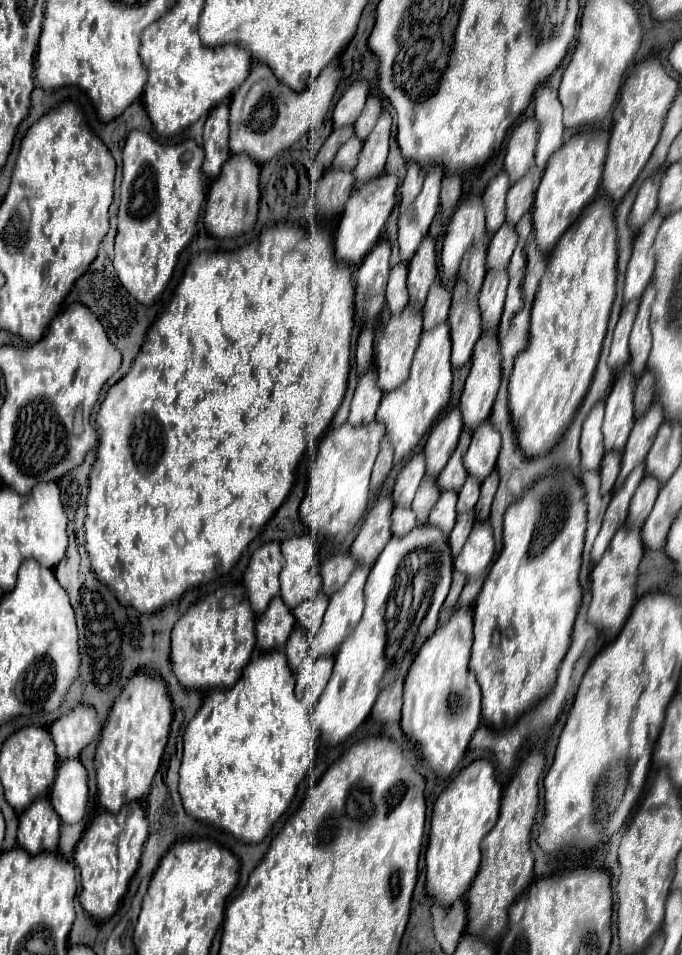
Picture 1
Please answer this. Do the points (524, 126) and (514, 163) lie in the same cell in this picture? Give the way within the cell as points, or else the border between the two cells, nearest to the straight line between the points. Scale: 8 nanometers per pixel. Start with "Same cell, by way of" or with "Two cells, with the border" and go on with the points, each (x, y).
Same cell, by way of (517, 146)

